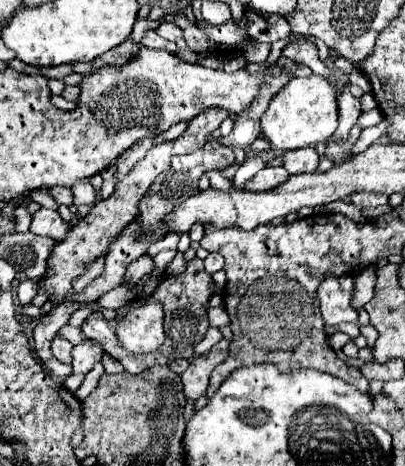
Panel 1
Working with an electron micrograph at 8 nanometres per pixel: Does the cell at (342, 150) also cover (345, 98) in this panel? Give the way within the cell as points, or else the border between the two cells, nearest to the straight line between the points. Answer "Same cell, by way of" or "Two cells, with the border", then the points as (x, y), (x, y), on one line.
Two cells, with the border (328, 142), (345, 142), (347, 140), (348, 134), (350, 133), (350, 130), (353, 128), (353, 125), (357, 124)

